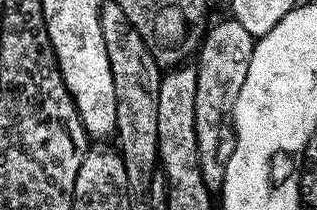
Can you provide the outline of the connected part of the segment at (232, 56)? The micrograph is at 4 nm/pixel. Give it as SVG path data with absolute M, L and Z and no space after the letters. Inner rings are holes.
M225 17L222 23L208 28L201 46L195 55L197 80L195 81L195 138L199 144L199 170L203 173L203 181L211 193L220 192L223 177L227 177L227 161L231 161L231 153L235 153L237 134L233 128L233 110L239 97L239 89L243 89L243 81L247 81L247 68L251 65L254 37L239 25L232 17Z

